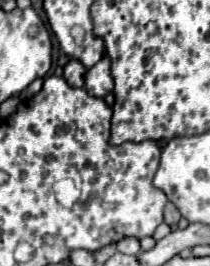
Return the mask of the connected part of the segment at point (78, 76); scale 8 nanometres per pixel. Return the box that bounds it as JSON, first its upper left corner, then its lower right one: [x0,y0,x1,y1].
[63,60,87,88]

